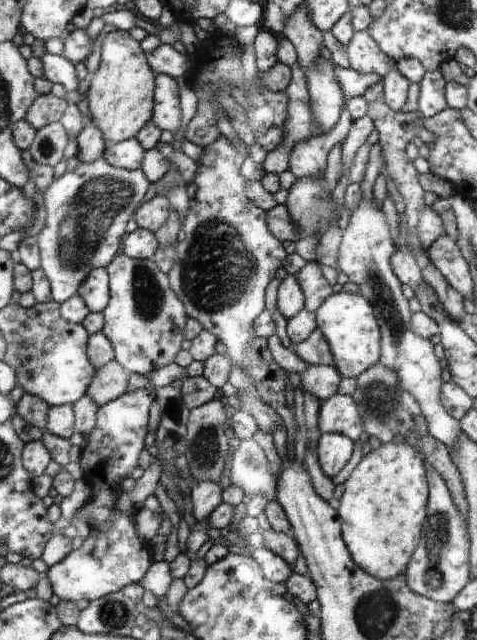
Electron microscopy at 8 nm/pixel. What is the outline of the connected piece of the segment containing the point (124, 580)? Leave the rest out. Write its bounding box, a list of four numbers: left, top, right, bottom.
[46,511,152,603]

